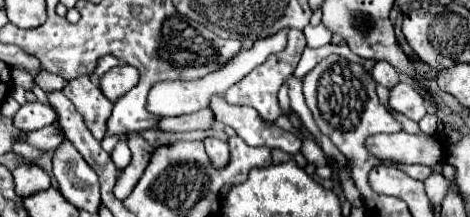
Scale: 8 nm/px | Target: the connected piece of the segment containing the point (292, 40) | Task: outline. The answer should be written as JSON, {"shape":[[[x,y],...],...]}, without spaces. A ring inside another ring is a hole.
{"shape":[[[290,29],[288,31],[288,45],[286,45],[286,49],[280,51],[280,53],[276,53],[276,55],[270,55],[262,65],[258,65],[244,79],[240,79],[236,85],[232,85],[226,91],[226,101],[230,105],[248,105],[248,107],[254,107],[262,115],[262,119],[274,123],[282,115],[282,111],[278,107],[276,95],[278,95],[282,83],[294,73],[294,69],[296,69],[296,65],[300,61],[300,55],[304,51],[304,47],[306,47],[306,41],[304,41],[302,31],[300,29]]]}

